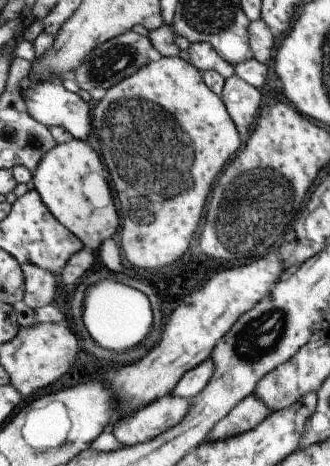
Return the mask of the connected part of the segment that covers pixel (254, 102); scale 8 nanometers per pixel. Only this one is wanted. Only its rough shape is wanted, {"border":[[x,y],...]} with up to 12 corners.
{"border":[[235,73],[220,98],[235,127],[254,123],[260,90]]}

